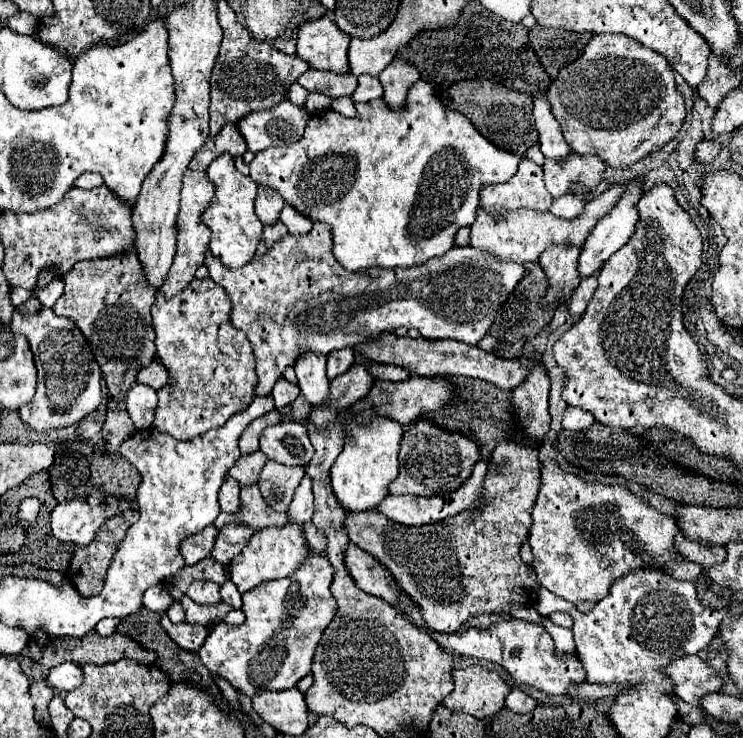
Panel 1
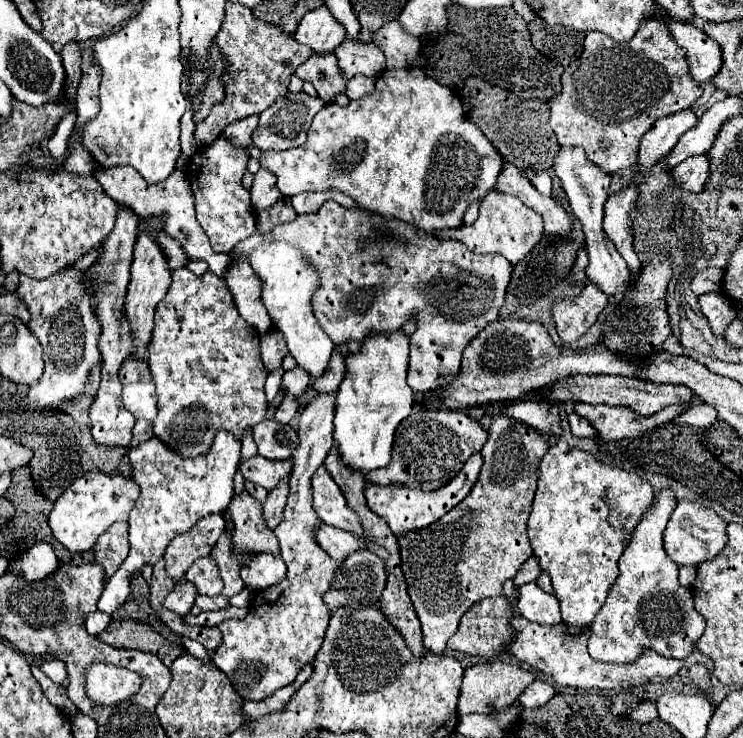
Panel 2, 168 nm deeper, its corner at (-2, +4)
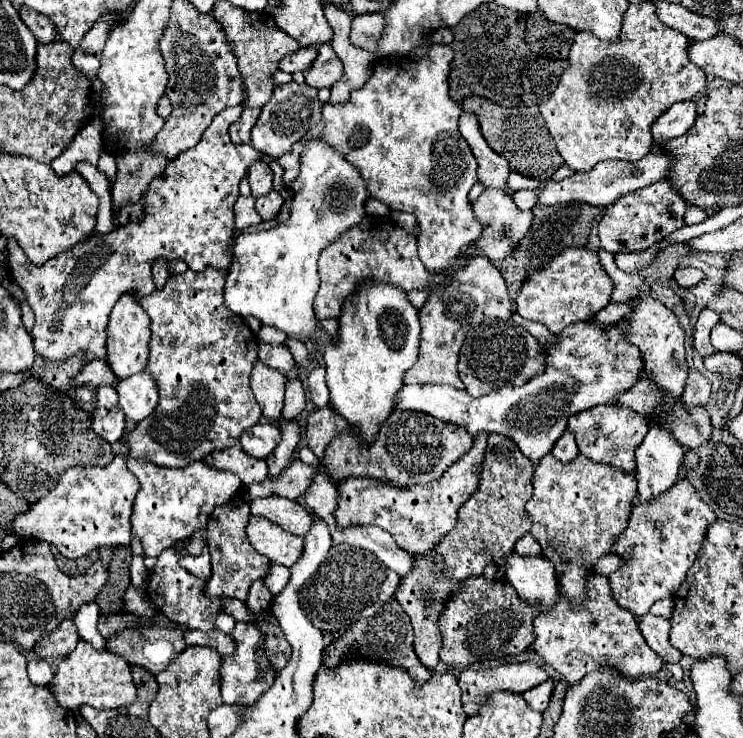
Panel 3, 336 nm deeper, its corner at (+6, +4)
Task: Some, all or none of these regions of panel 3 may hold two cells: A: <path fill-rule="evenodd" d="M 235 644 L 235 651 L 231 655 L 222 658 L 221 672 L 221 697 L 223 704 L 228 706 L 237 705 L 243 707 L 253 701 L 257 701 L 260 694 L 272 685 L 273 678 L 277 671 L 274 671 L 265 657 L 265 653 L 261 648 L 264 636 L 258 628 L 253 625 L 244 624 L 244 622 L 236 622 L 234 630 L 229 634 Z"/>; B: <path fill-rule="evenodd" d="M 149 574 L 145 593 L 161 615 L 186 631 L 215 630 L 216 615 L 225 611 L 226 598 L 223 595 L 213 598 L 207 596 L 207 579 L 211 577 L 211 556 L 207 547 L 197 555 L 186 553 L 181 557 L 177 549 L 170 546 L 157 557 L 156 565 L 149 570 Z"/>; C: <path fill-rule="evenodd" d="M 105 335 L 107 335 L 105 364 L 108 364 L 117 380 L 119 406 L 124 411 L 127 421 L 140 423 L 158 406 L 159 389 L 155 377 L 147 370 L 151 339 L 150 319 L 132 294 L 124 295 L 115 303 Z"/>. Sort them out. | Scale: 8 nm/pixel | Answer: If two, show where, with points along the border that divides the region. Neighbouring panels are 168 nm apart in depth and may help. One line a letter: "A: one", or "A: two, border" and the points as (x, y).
A: one
B: two, border (180, 556), (178, 563), (183, 568), (206, 579)
C: two, border (146, 370), (131, 375), (117, 380)

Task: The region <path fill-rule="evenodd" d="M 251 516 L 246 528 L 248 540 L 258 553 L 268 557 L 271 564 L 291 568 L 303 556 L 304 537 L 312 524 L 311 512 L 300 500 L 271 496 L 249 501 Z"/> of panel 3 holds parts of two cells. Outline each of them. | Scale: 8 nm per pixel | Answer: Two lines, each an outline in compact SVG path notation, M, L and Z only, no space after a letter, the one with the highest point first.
M271 496L249 501L251 516L264 518L284 531L305 537L312 524L311 512L300 500Z
M250 516L246 531L252 547L268 557L271 564L291 568L303 556L304 537L284 531L264 518Z

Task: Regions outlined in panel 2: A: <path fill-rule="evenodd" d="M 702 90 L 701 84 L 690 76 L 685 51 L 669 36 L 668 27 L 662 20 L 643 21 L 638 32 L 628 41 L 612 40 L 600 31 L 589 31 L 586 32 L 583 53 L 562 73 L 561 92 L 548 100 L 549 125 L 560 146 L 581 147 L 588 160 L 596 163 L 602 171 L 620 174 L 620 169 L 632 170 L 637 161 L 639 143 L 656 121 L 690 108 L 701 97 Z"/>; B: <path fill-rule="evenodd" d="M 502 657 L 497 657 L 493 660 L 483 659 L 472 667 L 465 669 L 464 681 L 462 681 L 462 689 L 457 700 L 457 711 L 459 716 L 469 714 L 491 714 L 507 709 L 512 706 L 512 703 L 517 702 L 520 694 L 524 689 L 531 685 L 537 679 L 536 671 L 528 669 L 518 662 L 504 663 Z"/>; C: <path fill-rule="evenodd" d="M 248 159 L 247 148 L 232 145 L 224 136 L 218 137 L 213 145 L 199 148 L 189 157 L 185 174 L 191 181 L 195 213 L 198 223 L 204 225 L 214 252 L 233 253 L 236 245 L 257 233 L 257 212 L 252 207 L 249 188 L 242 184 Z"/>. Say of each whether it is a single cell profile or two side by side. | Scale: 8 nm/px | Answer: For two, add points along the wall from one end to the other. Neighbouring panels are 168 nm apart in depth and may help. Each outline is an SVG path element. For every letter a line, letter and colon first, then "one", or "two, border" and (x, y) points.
A: one
B: one
C: one

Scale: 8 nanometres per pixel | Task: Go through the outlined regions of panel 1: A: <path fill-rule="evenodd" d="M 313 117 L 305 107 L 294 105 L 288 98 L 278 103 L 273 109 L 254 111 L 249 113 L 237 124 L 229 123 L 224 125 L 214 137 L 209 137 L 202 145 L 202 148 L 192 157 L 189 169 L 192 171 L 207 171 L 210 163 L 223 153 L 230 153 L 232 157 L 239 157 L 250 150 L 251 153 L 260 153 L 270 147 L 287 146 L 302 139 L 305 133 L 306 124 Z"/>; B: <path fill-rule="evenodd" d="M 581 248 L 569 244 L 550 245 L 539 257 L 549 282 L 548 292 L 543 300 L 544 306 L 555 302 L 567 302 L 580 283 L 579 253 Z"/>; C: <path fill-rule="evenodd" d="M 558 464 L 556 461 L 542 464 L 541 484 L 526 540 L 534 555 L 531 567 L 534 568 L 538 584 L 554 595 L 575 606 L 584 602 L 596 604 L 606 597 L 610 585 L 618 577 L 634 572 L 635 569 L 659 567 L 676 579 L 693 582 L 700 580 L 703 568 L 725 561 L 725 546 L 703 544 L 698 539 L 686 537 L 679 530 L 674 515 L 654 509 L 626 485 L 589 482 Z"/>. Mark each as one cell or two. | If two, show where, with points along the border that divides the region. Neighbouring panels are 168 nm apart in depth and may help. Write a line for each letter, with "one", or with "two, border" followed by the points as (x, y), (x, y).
A: two, border (237, 124), (238, 132), (248, 149)
B: one
C: two, border (678, 529), (672, 541), (674, 552), (681, 560), (697, 562), (703, 567)

